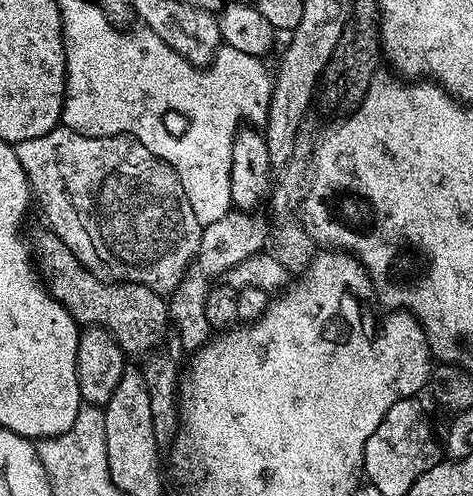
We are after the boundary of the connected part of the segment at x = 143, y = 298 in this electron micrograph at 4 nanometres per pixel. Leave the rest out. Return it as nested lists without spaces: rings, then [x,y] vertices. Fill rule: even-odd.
[[[43,230],[35,240],[32,240],[32,256],[36,261],[36,268],[40,273],[40,279],[46,285],[46,291],[56,297],[73,314],[79,325],[107,328],[114,336],[114,340],[122,347],[123,352],[130,358],[153,353],[161,345],[158,343],[165,338],[166,327],[170,328],[172,324],[168,300],[163,293],[153,292],[148,286],[143,284],[97,280],[80,263],[76,258],[76,254],[72,254],[72,250],[68,250],[68,246],[64,246],[64,242],[60,242],[58,235],[49,230]]]

